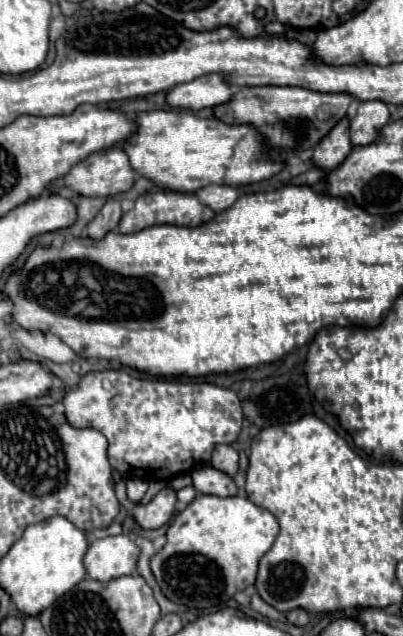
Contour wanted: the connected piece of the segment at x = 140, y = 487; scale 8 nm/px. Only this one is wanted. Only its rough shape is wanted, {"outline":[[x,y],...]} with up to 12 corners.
{"outline":[[142,478],[128,480],[128,498],[140,502],[148,490],[148,482]]}

